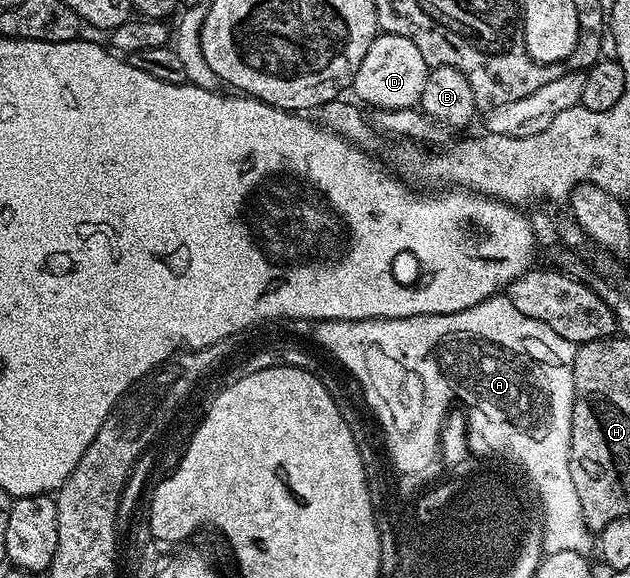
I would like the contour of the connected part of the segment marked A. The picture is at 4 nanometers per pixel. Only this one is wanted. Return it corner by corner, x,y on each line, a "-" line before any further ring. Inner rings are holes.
502,294
494,295
492,299
481,301
469,309
461,309
457,313
444,315
414,315
400,319
325,319
314,324
315,339
363,386
363,395
383,430
381,437
383,443
390,443
395,450
395,460
407,469
431,470
434,453
439,450
439,438
445,431
447,412
452,410
454,399
464,403
465,418
468,428
484,443
488,452
495,449
511,451
517,456
517,464
527,474
527,479
532,483
533,491
537,496
538,506
541,508
543,521
543,549
544,552
552,551
577,551
590,552
593,547
593,533
585,525
585,517
581,511
581,501
577,501
577,489
573,489
573,473
571,472
571,430
573,429
573,405
575,404
575,390
573,389
573,361
575,360
576,344
565,341
549,329
541,321
533,321
512,305
511,300

